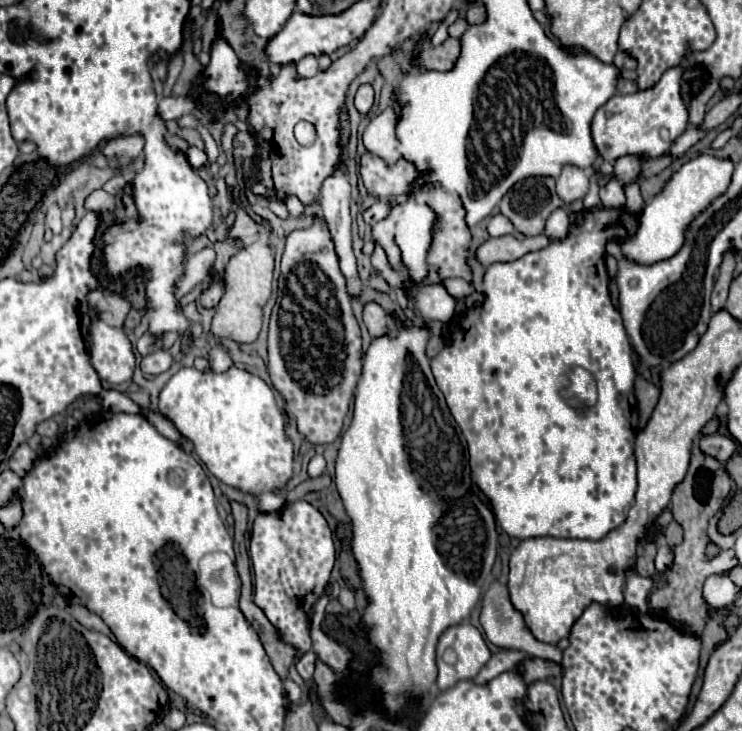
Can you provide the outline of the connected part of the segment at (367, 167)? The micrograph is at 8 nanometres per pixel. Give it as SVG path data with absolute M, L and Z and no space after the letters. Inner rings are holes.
M367 152L361 158L361 176L365 188L373 196L389 198L389 196L405 194L417 178L425 176L425 172L419 172L415 164L405 158L401 158L395 166L387 168L387 164L379 156Z

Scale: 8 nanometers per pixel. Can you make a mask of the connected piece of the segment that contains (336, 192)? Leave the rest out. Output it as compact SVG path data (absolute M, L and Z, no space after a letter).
M337 168L335 174L329 176L329 178L323 182L323 188L321 188L321 214L323 214L325 226L327 226L327 230L329 230L329 234L331 234L331 240L333 240L333 244L335 244L335 252L337 252L337 258L339 258L341 274L343 274L345 280L347 280L347 294L349 294L351 298L355 298L355 296L361 294L363 282L359 280L355 256L353 256L353 250L351 250L349 200L351 200L351 186L349 186L349 180L347 180L347 170L345 170L345 168Z

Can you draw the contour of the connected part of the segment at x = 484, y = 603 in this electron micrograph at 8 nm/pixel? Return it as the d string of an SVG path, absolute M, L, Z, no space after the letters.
M493 580L485 590L483 590L483 598L481 598L481 616L479 616L479 622L485 630L485 636L491 644L499 646L499 648L505 648L505 650L511 650L511 648L517 648L517 650L525 650L529 652L531 656L535 658L543 658L543 660L553 660L557 664L561 664L561 650L553 644L545 644L545 642L539 642L527 628L525 620L523 620L523 614L511 604L511 598L509 598L509 588L507 584L499 582L499 580Z

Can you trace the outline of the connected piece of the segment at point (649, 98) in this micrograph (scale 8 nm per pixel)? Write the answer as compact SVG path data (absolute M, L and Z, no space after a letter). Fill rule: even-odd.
M673 66L661 76L661 80L655 86L639 90L635 94L615 94L605 106L597 110L591 124L591 132L599 156L603 160L599 166L601 176L609 176L613 172L613 160L619 156L643 154L657 158L665 154L671 142L687 128L689 108L681 94L683 72L683 66Z

